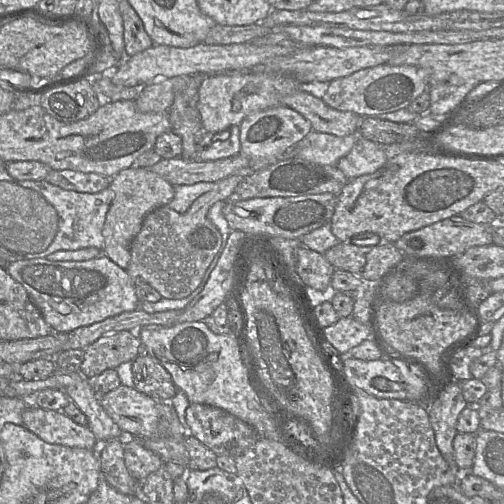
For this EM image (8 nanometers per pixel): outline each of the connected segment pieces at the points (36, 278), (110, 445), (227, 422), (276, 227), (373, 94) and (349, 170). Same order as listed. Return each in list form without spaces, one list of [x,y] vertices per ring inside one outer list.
[[[104,253],[85,261],[23,259],[9,263],[6,270],[25,288],[55,333],[68,333],[139,307],[137,293],[127,271]]]
[[[119,439],[97,442],[93,450],[99,456],[102,476],[110,486],[122,494],[142,497],[142,486],[128,472],[124,444]]]
[[[190,403],[186,409],[186,422],[188,434],[217,456],[235,459],[260,439],[253,426],[223,409],[205,404]]]
[[[325,192],[289,197],[261,197],[247,200],[225,201],[223,214],[232,230],[246,235],[255,235],[258,239],[281,237],[300,239],[303,235],[328,223],[334,213],[338,195]]]
[[[385,63],[330,82],[300,83],[300,90],[316,95],[336,110],[354,112],[360,116],[377,116],[407,108],[429,85],[429,70],[413,65]]]
[[[359,136],[351,151],[338,161],[337,166],[348,180],[372,174],[388,161],[383,145]]]

